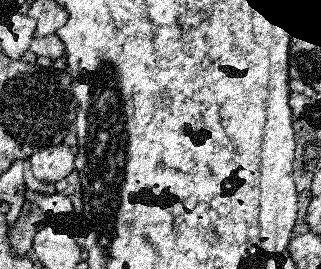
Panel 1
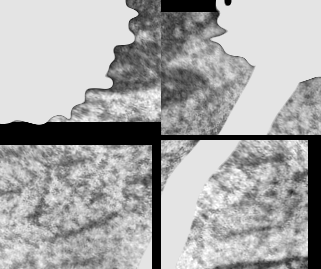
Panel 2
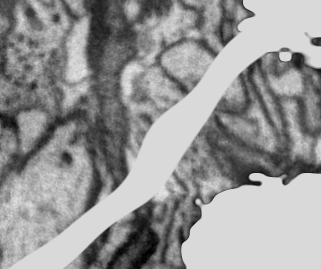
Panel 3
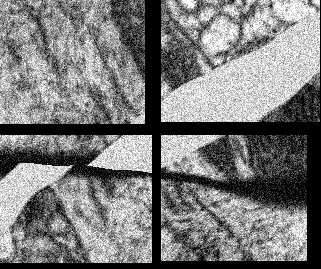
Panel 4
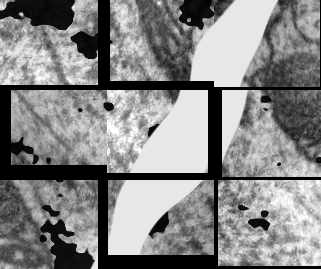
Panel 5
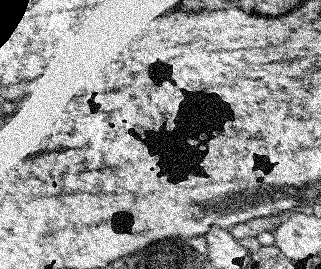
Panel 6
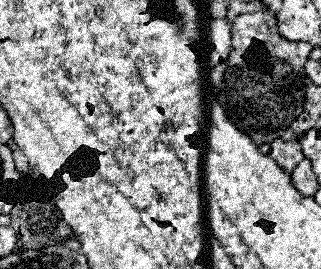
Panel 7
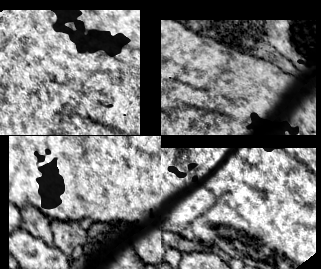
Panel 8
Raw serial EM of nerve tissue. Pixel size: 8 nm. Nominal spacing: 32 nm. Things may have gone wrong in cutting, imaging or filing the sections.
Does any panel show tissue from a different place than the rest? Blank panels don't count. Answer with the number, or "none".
3

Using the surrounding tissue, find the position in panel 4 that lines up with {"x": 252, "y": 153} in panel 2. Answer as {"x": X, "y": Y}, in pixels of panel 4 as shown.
{"x": 188, "y": 210}

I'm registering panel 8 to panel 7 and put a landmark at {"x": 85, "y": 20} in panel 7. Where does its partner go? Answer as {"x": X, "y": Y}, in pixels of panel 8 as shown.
{"x": 278, "y": 180}

